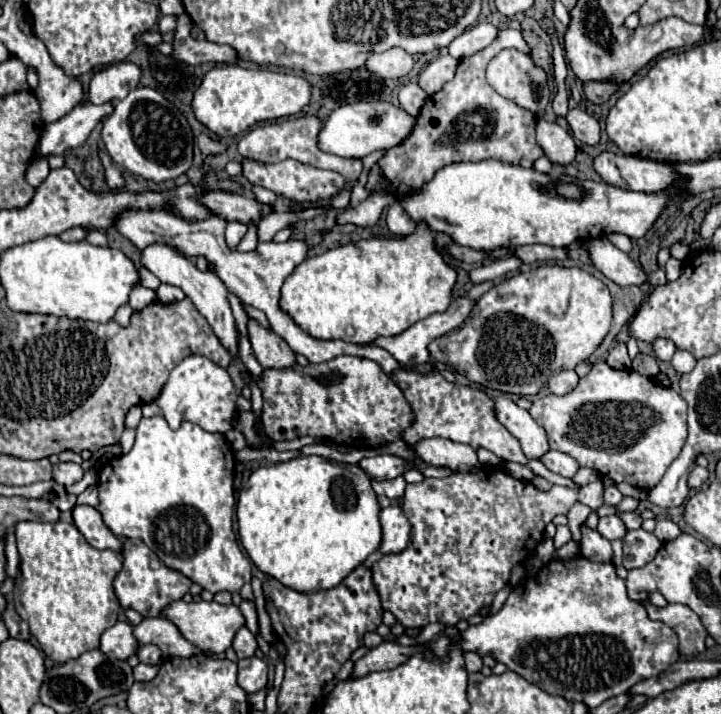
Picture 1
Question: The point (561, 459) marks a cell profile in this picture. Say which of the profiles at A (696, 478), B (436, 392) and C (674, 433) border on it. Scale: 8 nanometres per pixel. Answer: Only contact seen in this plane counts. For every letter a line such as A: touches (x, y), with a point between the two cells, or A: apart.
A: apart
B: touches (552, 471)
C: touches (567, 454)

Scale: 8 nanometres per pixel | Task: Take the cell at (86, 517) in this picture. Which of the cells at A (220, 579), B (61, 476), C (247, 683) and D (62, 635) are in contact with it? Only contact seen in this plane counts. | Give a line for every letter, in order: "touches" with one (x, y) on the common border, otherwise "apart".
A: touches (105, 525)
B: apart
C: apart
D: touches (88, 542)

